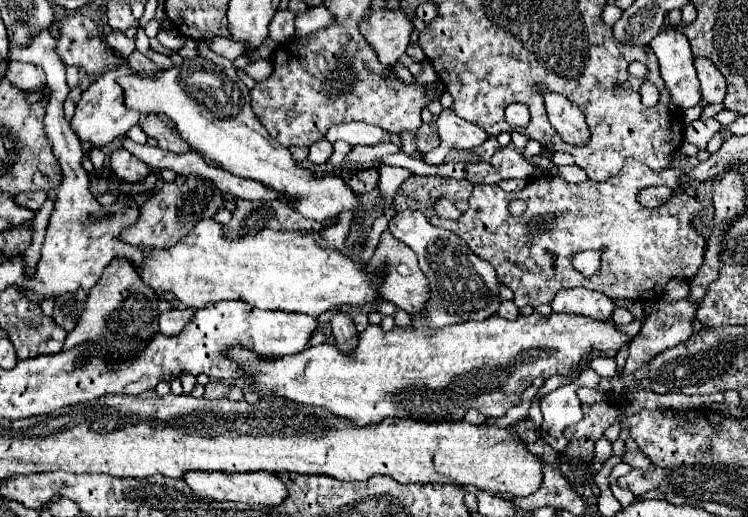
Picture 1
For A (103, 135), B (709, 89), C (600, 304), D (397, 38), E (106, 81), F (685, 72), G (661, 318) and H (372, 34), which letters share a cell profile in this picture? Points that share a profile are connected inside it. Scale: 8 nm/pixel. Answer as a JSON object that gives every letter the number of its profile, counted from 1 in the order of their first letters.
{"A":1,"B":2,"C":3,"D":4,"E":1,"F":5,"G":6,"H":4}

